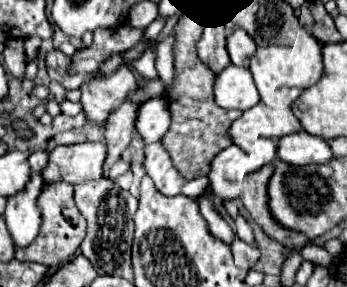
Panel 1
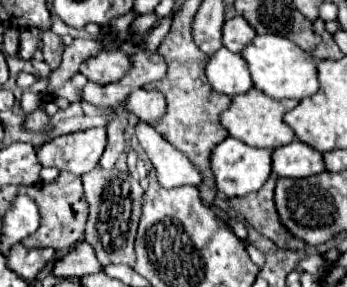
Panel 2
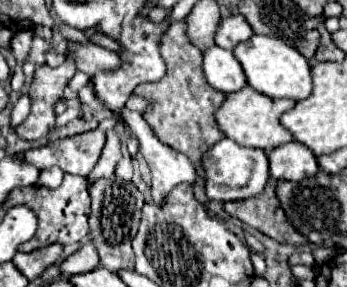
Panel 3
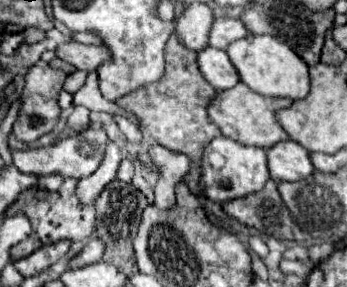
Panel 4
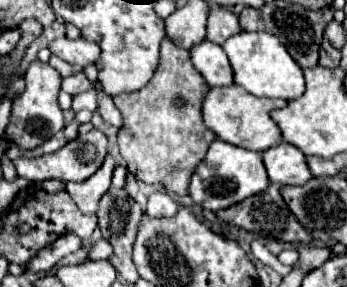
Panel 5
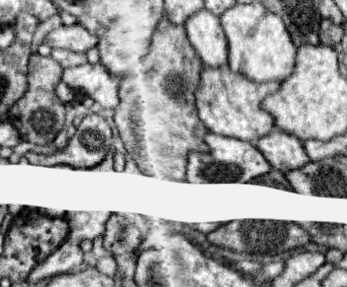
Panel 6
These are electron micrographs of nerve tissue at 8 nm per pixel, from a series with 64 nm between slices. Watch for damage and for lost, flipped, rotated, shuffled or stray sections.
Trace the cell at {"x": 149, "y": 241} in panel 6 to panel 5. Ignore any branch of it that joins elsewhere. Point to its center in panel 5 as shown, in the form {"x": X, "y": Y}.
{"x": 161, "y": 204}

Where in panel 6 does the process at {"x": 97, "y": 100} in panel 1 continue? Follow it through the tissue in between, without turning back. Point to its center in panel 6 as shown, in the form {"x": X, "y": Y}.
{"x": 74, "y": 38}

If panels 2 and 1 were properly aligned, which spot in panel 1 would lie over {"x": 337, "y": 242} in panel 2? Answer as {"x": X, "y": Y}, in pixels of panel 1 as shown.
{"x": 336, "y": 231}

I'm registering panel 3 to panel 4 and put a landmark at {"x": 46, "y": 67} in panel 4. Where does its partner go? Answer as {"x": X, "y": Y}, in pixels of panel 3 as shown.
{"x": 47, "y": 67}

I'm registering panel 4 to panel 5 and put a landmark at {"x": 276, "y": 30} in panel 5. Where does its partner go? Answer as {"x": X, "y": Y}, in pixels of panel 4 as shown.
{"x": 278, "y": 31}

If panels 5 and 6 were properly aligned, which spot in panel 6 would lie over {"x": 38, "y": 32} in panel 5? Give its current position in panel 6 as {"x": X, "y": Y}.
{"x": 41, "y": 27}

